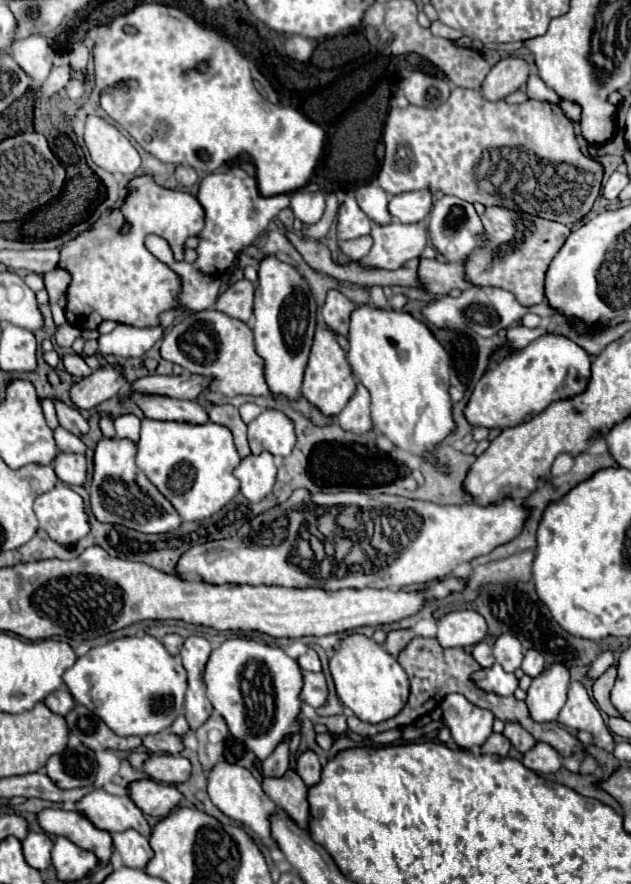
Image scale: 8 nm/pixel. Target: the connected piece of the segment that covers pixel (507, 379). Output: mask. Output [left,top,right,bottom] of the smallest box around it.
[466,334,592,428]

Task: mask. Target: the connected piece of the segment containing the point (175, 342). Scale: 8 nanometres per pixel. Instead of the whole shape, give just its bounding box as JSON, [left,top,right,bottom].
[160,310,272,398]

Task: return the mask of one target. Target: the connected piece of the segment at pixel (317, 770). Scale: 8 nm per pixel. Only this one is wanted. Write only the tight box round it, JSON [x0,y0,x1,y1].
[298,752,322,788]

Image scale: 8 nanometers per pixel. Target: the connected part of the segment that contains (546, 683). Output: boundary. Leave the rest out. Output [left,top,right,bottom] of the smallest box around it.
[526,664,570,722]

